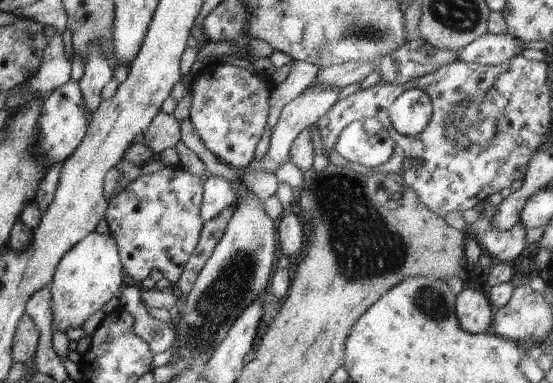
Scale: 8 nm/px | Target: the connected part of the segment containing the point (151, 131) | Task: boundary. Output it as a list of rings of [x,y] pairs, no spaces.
[[[160,111],[143,132],[143,143],[158,156],[163,150],[175,148],[181,141],[181,126],[171,114]]]

